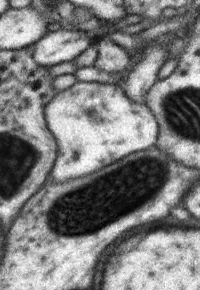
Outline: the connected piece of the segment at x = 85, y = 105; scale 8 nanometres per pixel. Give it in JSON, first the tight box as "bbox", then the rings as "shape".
{"bbox":[44,82,159,184],"shape":[[[76,82],[65,90],[57,91],[55,97],[45,106],[44,116],[58,145],[56,162],[44,184],[63,183],[69,179],[91,175],[114,161],[156,145],[159,133],[159,124],[145,100],[132,101],[132,98],[117,84]]]}

